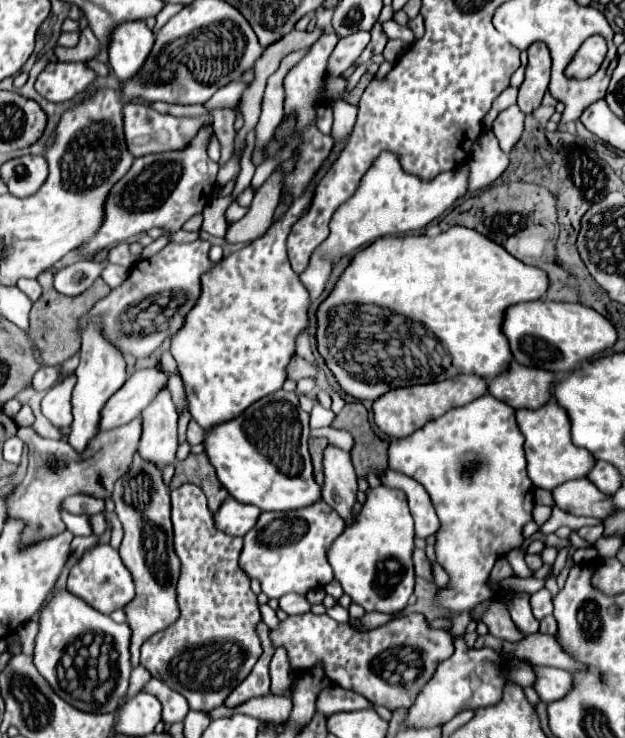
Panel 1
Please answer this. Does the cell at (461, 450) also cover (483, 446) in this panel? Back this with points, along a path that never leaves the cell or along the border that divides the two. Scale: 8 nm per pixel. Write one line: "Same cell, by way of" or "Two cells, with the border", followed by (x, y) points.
Same cell, by way of (474, 441)

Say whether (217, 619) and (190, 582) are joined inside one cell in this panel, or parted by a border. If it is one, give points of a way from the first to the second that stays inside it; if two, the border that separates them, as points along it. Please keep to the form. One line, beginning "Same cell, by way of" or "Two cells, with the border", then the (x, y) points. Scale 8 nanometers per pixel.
Same cell, by way of (204, 601)

